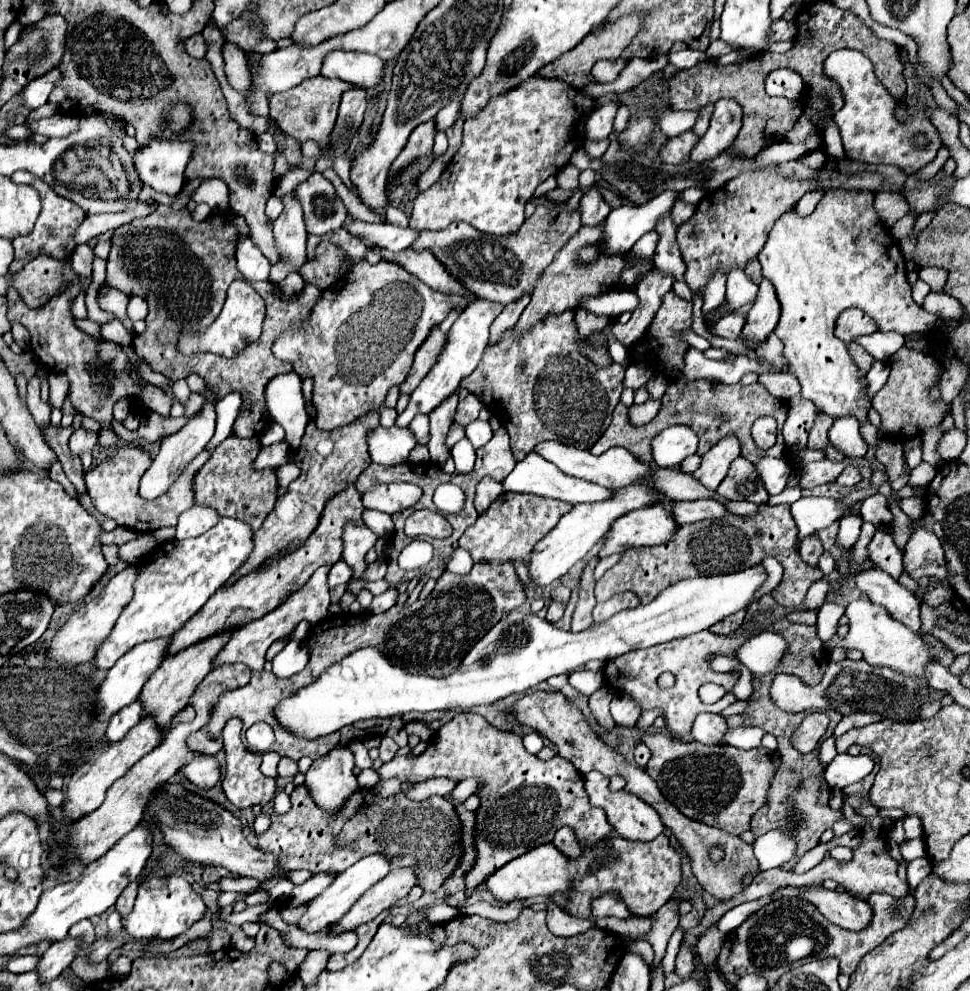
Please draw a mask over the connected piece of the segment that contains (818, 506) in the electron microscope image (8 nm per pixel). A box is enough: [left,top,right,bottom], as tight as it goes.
[789,486,877,548]

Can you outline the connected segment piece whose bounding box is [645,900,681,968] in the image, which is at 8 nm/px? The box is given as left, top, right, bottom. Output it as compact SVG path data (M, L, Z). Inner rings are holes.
M669 900L661 910L657 910L653 930L649 932L649 936L645 936L645 940L651 942L655 952L655 960L653 960L655 968L661 964L667 950L667 942L679 924L679 904L681 902L677 900Z

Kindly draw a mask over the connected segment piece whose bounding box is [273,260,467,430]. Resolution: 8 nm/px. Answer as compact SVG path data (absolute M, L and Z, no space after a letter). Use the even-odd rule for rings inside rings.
M363 260L325 290L303 328L279 336L273 354L291 362L301 378L313 378L317 428L335 430L375 408L381 412L381 426L389 428L395 424L397 412L383 408L387 390L405 380L415 350L431 326L441 324L453 306L465 308L467 304L461 296L431 290L395 262L381 260L371 266Z

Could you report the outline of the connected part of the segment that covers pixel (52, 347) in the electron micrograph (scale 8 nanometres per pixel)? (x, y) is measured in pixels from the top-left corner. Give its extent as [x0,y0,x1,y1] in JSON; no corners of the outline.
[7,284,151,448]

